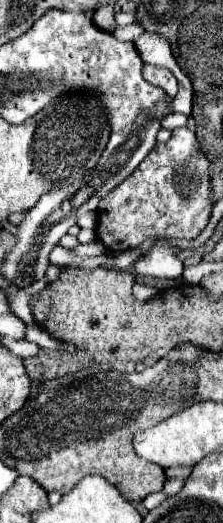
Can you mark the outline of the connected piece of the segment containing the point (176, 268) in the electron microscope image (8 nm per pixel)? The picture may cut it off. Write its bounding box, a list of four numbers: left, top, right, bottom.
[133,243,183,279]

